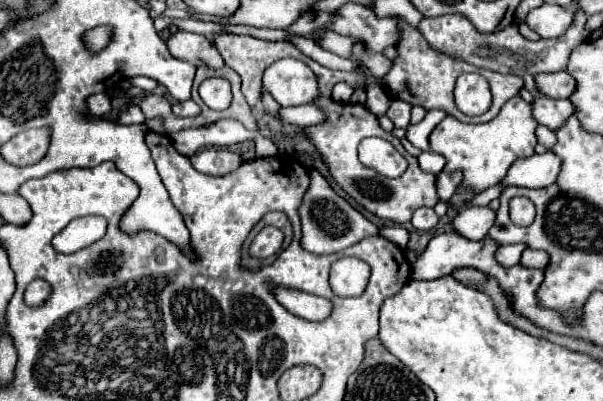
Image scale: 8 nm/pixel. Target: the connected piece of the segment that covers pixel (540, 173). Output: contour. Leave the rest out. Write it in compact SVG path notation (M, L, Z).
M553 152L533 154L527 158L517 158L517 162L507 172L505 186L525 186L525 188L545 188L555 182L559 174L559 158Z

